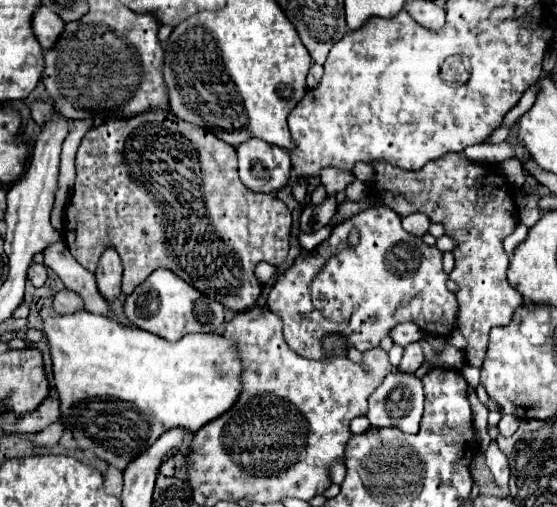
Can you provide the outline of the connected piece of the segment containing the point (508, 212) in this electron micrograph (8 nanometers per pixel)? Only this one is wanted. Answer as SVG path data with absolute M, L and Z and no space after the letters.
M450 153L448 157L442 157L442 161L432 161L416 173L404 171L384 161L374 161L372 169L376 177L370 185L370 197L366 195L360 201L344 199L338 207L338 213L332 217L330 227L350 219L352 215L358 215L372 203L388 205L400 217L424 213L432 223L442 223L446 235L458 243L452 249L456 265L450 273L450 279L458 285L456 325L468 341L468 365L482 367L490 329L506 325L512 319L514 309L524 303L522 295L506 281L510 259L504 253L502 241L518 225L518 207L514 203L514 193L506 177L496 163L476 163L460 153Z

